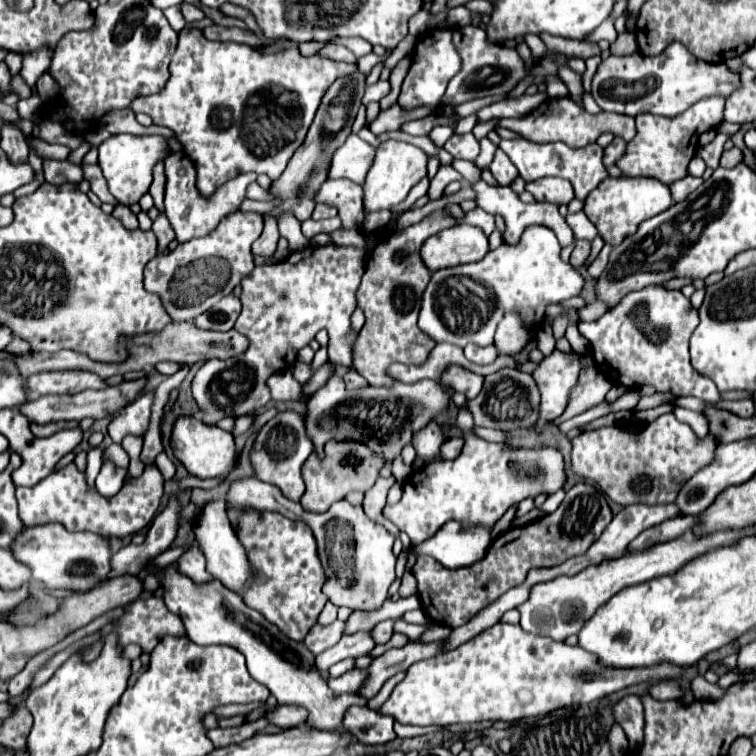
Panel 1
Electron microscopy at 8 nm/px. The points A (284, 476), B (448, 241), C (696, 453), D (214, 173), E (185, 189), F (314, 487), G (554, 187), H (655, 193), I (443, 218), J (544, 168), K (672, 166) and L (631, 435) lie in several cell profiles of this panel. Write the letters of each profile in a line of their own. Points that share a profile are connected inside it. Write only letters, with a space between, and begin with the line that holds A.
A
B
C L
D
E
F
G
H
I
J
K

